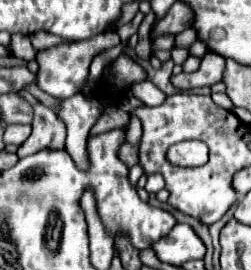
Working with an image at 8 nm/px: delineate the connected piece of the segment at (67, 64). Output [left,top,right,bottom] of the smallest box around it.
[36,31,120,99]

